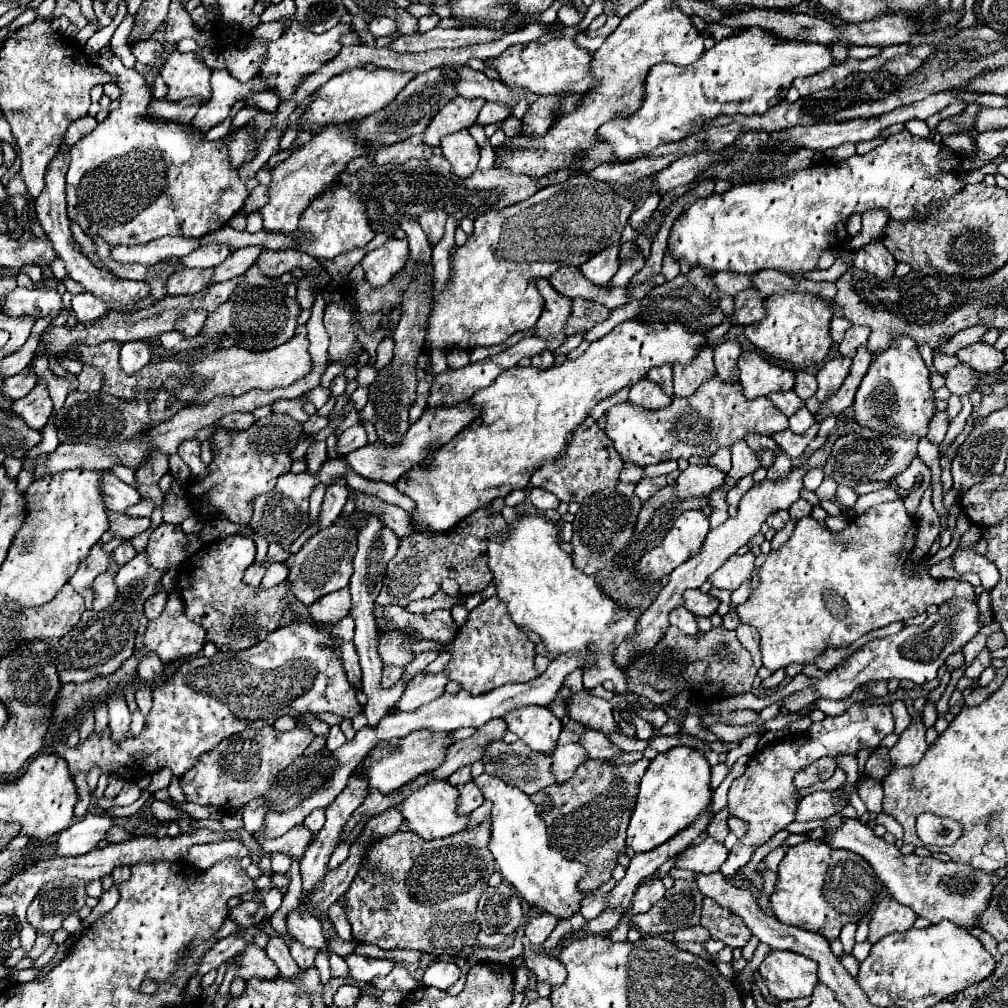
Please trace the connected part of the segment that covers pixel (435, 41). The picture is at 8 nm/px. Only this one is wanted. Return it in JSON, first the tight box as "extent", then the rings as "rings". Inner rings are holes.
{"extent":[388,27,504,53],"rings":[[[436,27],[428,33],[420,33],[414,37],[398,37],[394,39],[388,49],[394,53],[422,53],[430,49],[458,49],[458,47],[470,47],[478,43],[490,43],[500,37],[504,37],[504,31],[492,31],[492,29],[472,29],[472,27],[462,27],[462,29],[442,29]]]}

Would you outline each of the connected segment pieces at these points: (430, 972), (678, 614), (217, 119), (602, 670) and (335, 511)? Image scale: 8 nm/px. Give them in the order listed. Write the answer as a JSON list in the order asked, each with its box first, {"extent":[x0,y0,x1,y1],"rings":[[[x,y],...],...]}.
[{"extent":[420,961,460,991],"rings":[[[434,961],[428,969],[424,969],[424,975],[422,975],[420,983],[428,985],[428,987],[436,987],[436,989],[446,991],[458,979],[460,979],[460,969],[458,969],[456,963]]]},{"extent":[670,607,698,635],"rings":[[[678,607],[670,613],[670,623],[676,625],[680,631],[684,631],[686,635],[696,635],[698,633],[698,625],[696,625],[696,617],[694,613],[690,613],[686,607]]]},{"extent":[192,71,270,129],"rings":[[[214,71],[212,73],[212,99],[198,109],[198,115],[194,117],[192,125],[194,129],[210,129],[218,123],[222,123],[236,101],[248,99],[252,93],[268,91],[270,85],[262,77],[252,77],[246,83],[240,83],[234,79],[228,71]]]},{"extent":[584,654,628,695],"rings":[[[610,654],[599,657],[597,662],[589,669],[584,671],[584,687],[592,689],[604,681],[610,680],[615,686],[615,694],[623,695],[628,693],[626,690],[626,681],[620,669],[614,667],[612,656]]]},{"extent":[320,483,350,529],"rings":[[[334,483],[326,489],[326,497],[322,503],[322,511],[320,511],[320,529],[326,529],[328,525],[332,525],[332,521],[336,521],[336,517],[342,513],[342,507],[348,501],[348,493],[350,489],[346,485]]]}]

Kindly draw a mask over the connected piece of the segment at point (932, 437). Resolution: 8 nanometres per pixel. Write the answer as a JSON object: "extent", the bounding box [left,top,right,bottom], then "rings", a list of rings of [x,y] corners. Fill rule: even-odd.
{"extent":[928,413,948,443],"rings":[[[936,413],[932,423],[930,423],[930,431],[928,431],[928,441],[930,443],[942,443],[944,435],[946,435],[946,429],[948,429],[948,413]]]}

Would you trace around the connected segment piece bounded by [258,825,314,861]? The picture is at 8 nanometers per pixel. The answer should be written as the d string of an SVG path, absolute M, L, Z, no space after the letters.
M296 825L292 827L286 835L282 837L276 837L276 839L258 839L260 847L266 851L266 853L290 853L292 859L300 861L304 857L304 851L308 847L308 843L312 841L312 831L308 831L304 825Z

